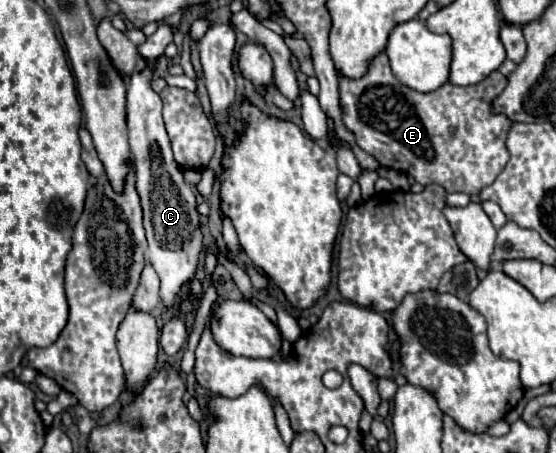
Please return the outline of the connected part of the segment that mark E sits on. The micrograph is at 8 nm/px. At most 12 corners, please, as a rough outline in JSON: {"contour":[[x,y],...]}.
{"contour":[[383,50],[339,76],[345,128],[381,166],[479,194],[509,160],[495,70],[421,94]]}

